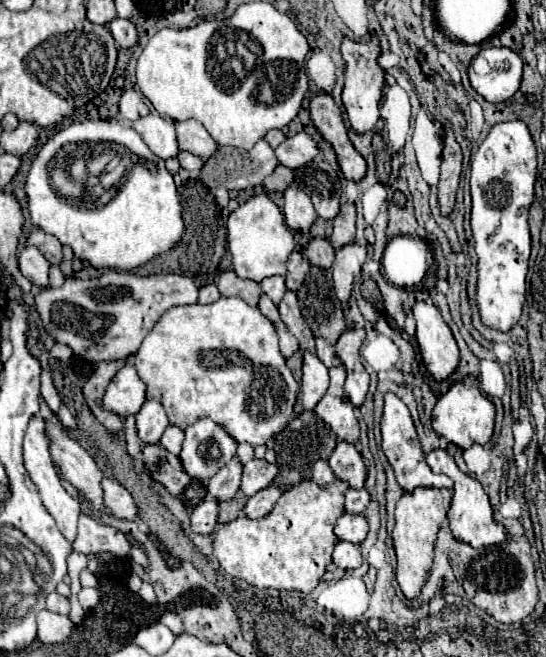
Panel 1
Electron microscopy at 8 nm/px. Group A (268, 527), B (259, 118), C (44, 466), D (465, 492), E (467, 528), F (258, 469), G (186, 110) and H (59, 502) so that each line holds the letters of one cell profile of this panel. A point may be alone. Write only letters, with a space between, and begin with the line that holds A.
A
B G
C H
D E
F

